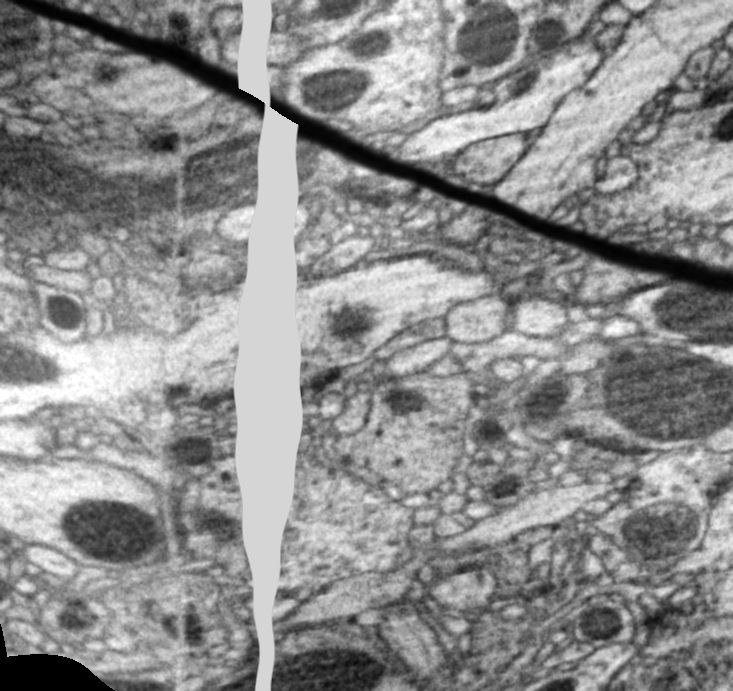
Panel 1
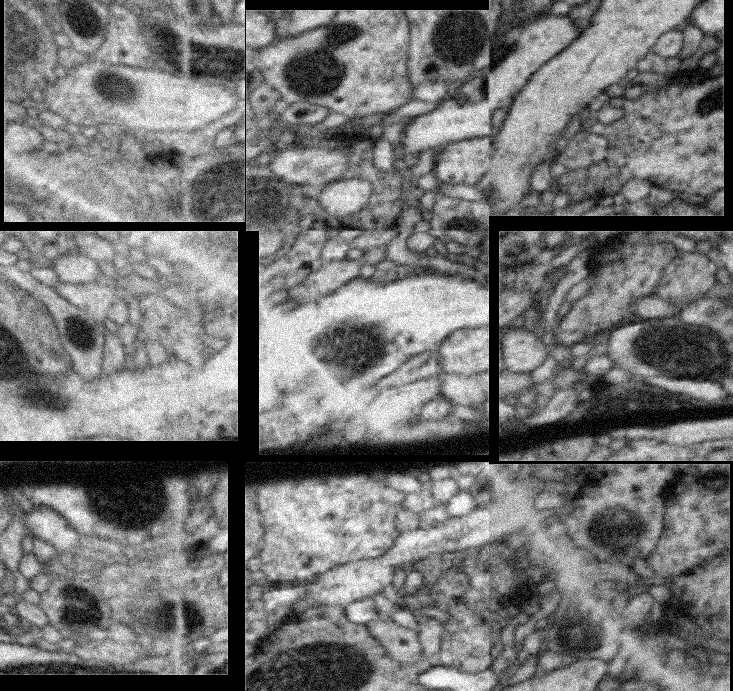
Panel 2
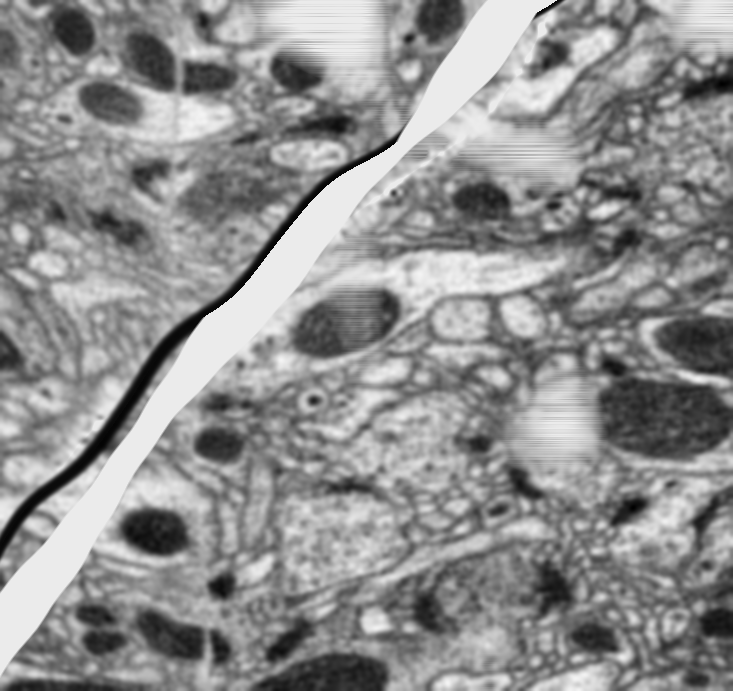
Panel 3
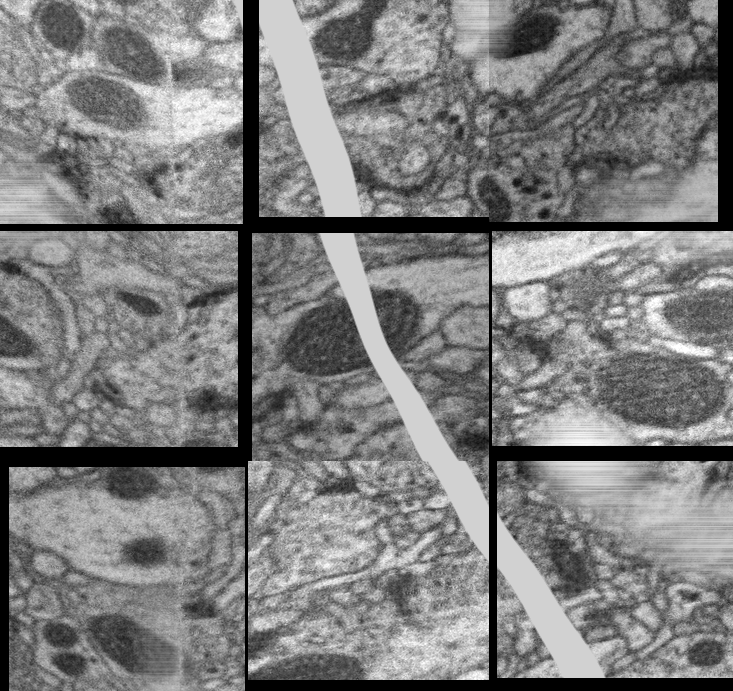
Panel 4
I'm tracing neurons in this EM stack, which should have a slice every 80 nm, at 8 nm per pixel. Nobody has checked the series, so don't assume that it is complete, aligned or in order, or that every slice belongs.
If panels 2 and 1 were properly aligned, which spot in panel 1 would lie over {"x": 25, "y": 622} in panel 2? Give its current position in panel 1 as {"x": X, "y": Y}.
{"x": 18, "y": 636}

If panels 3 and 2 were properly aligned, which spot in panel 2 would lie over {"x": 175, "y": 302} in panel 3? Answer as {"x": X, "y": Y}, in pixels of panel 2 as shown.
{"x": 193, "y": 301}

